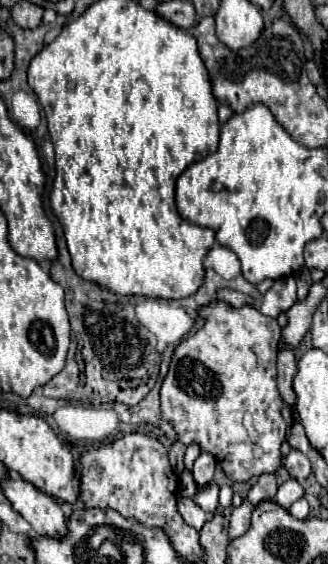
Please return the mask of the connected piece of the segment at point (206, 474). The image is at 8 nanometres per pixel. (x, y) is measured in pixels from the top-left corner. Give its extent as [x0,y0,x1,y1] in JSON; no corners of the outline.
[193,453,215,485]

